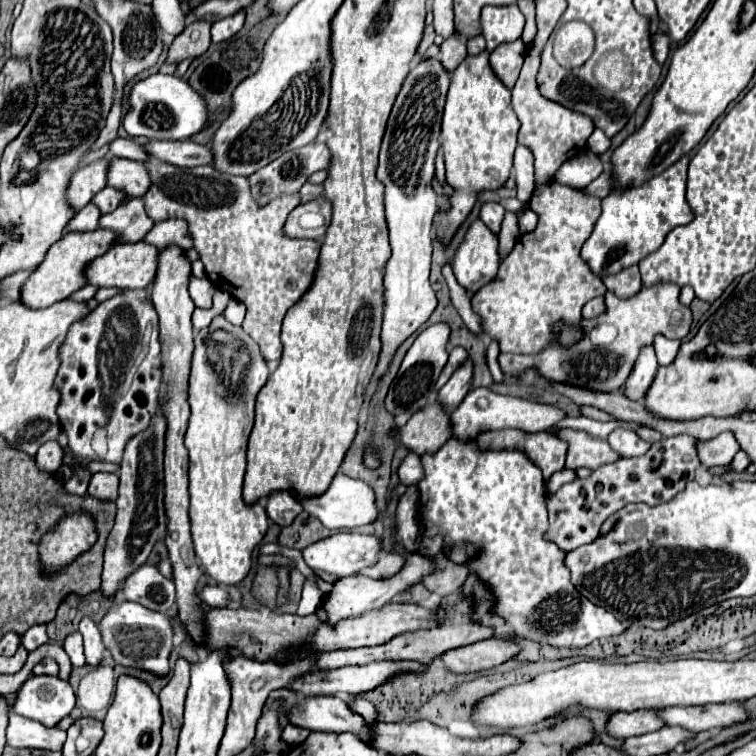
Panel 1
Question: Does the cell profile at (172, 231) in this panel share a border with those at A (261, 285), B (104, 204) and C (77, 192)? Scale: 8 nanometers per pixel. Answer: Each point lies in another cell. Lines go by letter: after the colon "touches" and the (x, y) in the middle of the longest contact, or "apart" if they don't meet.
A: touches (186, 227)
B: apart
C: apart

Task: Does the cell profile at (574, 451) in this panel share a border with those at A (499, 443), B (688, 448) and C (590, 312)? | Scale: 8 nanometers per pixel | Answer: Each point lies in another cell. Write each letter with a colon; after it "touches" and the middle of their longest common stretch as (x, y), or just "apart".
A: touches (564, 441)
B: touches (606, 464)
C: apart

